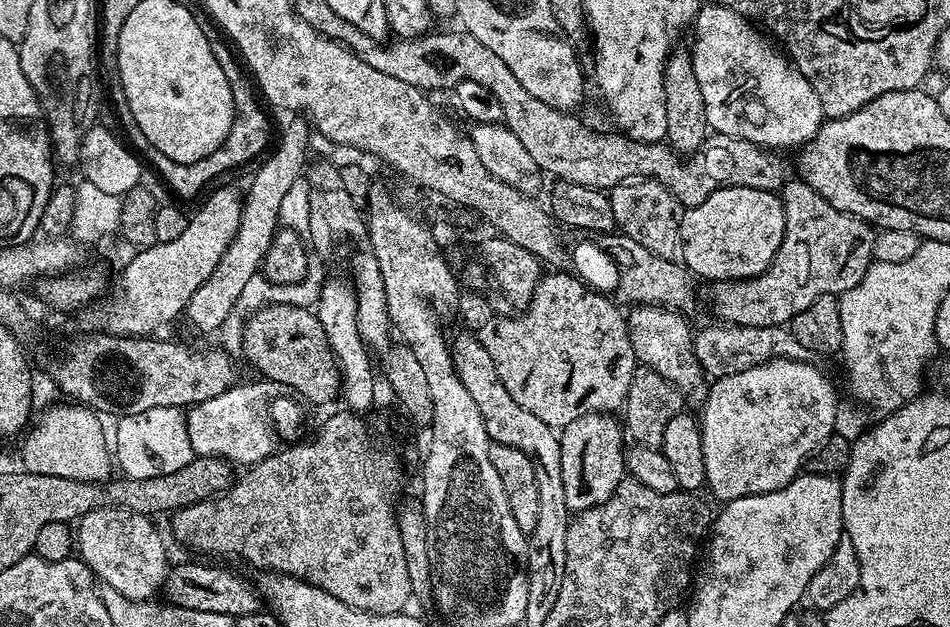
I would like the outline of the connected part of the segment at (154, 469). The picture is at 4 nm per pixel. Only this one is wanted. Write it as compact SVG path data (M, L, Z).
M181 409L142 410L142 414L122 416L115 422L114 460L127 479L145 480L174 474L194 458L190 434L187 433L186 416Z

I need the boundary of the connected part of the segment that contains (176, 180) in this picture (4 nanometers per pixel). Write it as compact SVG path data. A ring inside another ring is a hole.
M234 95L236 117L230 126L230 134L226 134L222 146L214 150L214 154L202 158L197 164L161 163L160 176L168 183L170 191L177 192L180 196L196 196L203 190L204 184L210 183L215 176L220 176L223 172L254 159L263 150L264 143L268 140L268 116L256 105L257 97L253 96Z

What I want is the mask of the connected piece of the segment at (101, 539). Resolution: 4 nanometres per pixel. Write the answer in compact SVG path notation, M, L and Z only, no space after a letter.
M96 508L90 510L90 514L84 515L76 524L76 550L79 559L87 564L97 581L114 586L118 594L131 600L151 601L155 597L152 595L165 583L170 569L168 552L164 549L164 540L160 537L159 530L152 524L154 523L149 517L128 509Z

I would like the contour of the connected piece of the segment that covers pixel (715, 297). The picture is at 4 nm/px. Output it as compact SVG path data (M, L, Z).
M803 178L789 179L778 195L784 203L786 230L772 265L749 280L722 280L713 287L716 289L712 292L712 304L725 325L791 325L794 317L802 314L814 298L854 290L874 263L872 251L877 233L873 225L826 202L826 198L815 192Z

